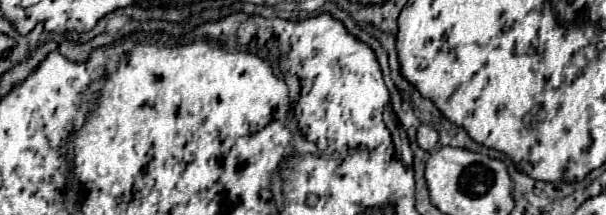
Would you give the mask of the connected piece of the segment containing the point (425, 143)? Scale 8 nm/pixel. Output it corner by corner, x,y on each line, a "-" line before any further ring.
420,125
418,127
418,145
426,151
432,151
438,143
438,131
430,125

